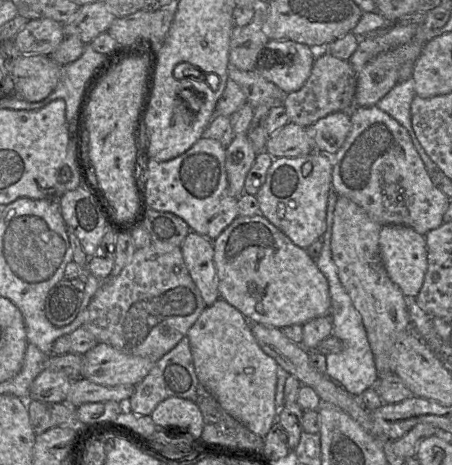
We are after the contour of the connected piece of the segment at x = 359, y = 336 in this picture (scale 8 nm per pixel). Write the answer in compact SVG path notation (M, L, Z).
M331 189L327 201L326 230L322 235L323 246L319 256L315 259L317 267L326 277L329 286L332 335L338 338L343 345L341 352L326 355L326 375L344 388L349 394L359 396L366 389L374 386L378 379L378 375L362 318L341 284L337 267L332 259L331 237L337 197L338 195L336 192Z

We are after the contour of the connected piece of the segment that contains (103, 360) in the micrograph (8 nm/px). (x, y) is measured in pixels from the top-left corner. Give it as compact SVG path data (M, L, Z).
M99 343L82 355L81 377L103 386L137 385L158 360L123 353L112 346Z

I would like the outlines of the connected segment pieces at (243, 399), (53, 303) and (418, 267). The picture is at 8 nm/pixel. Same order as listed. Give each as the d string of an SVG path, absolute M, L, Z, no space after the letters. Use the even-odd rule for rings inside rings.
M219 298L202 311L186 337L199 382L232 418L264 438L277 418L278 364L258 345L251 323L240 311Z
M81 277L62 279L49 292L45 303L45 315L56 327L69 325L79 313L84 295Z
M384 225L380 230L379 247L382 261L390 279L405 297L417 297L428 268L425 236L406 225Z

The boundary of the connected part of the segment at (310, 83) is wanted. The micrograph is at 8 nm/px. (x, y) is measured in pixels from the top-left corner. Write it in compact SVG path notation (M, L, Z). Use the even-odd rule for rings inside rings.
M318 51L311 74L305 84L283 98L283 105L289 122L307 127L319 119L338 111L350 111L355 106L357 73L346 60L337 59L323 51Z

